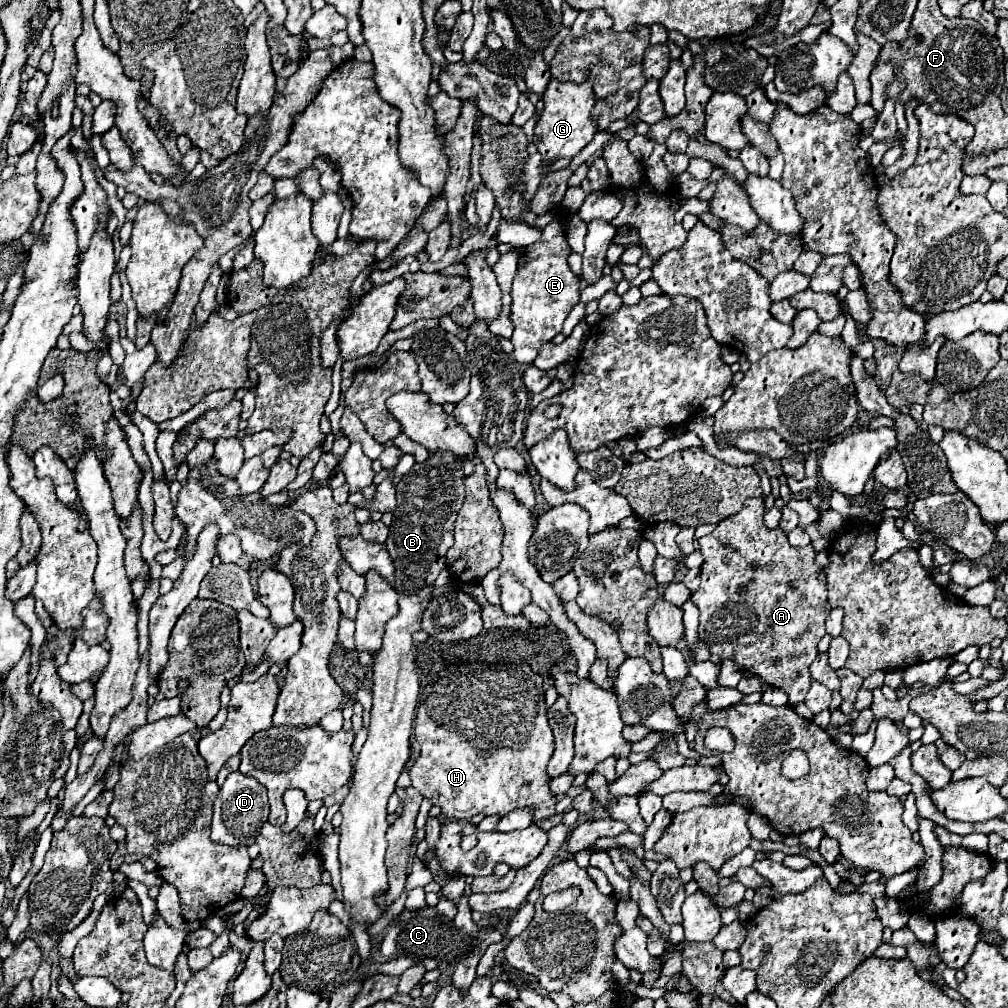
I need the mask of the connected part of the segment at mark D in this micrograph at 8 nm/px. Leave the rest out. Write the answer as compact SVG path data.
M230 772L226 782L220 788L220 794L214 802L212 816L212 840L222 844L254 844L260 826L268 820L268 796L266 790L256 778L242 772Z

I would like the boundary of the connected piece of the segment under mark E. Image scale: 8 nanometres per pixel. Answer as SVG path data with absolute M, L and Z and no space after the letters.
M554 206L552 212L554 220L542 230L540 240L526 248L526 252L530 252L530 258L520 264L512 284L510 320L514 324L514 334L510 340L514 344L514 358L522 364L534 362L540 346L550 342L558 332L562 332L562 324L568 312L580 302L582 282L568 266L568 256L572 252L566 240L568 212L564 212L562 206Z

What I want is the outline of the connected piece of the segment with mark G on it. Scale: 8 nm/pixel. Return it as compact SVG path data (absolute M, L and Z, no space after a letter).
M552 78L548 90L544 92L544 112L534 128L534 146L542 154L544 160L560 160L574 158L598 132L596 118L592 116L592 106L596 104L596 96L592 94L592 84L582 82L562 82Z

